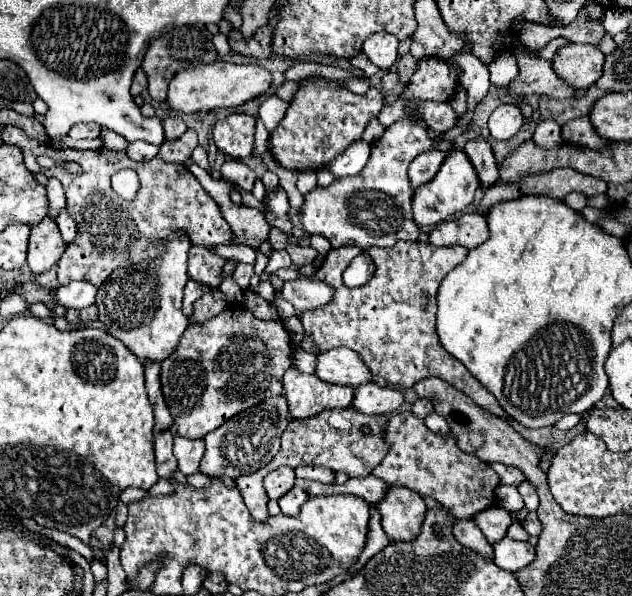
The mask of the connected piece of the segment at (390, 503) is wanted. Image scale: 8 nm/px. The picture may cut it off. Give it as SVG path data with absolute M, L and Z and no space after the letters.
M388 486L378 510L382 514L382 526L392 542L414 540L426 516L426 504L422 496L398 486Z

